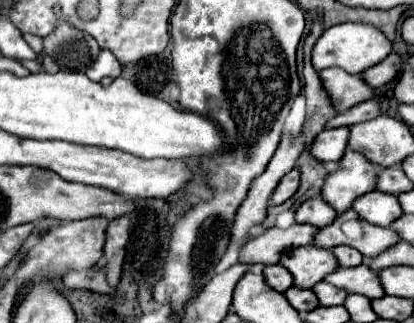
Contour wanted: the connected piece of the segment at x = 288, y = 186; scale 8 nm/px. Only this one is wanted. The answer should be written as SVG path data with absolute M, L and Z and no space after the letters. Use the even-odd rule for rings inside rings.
M297 167L291 169L291 171L279 181L279 185L277 185L277 189L275 189L273 197L271 197L271 203L273 203L273 205L279 205L279 203L287 201L287 199L299 189L299 179L301 179L301 171L299 171Z

